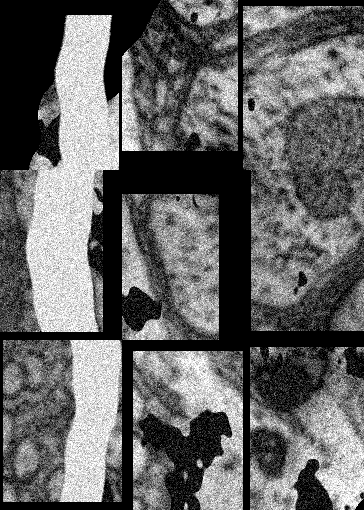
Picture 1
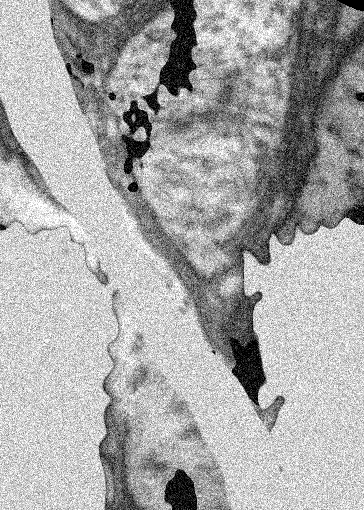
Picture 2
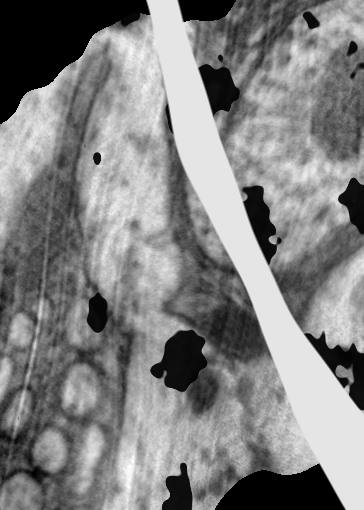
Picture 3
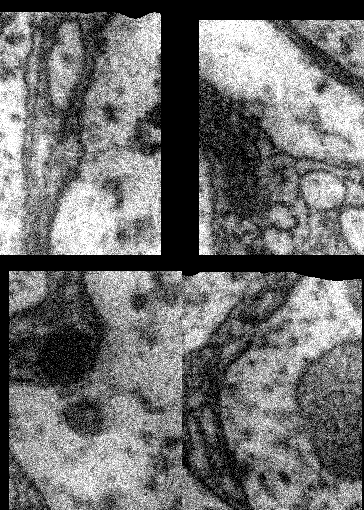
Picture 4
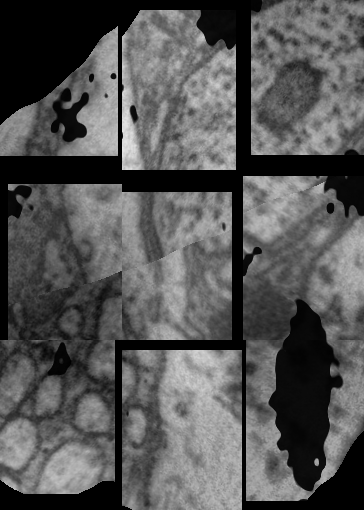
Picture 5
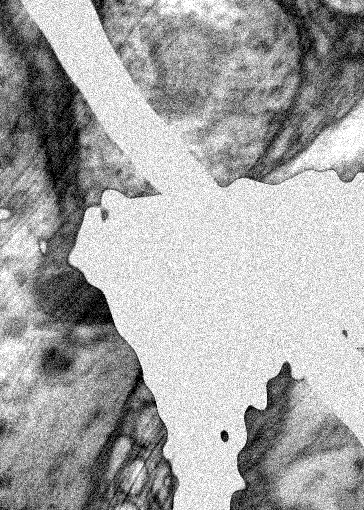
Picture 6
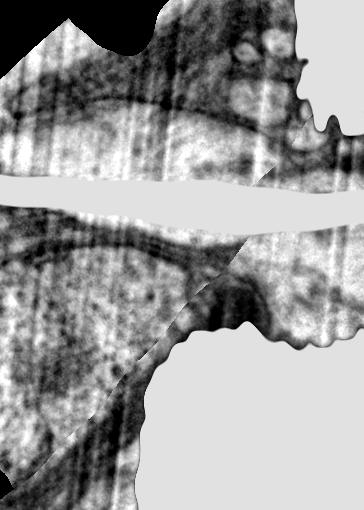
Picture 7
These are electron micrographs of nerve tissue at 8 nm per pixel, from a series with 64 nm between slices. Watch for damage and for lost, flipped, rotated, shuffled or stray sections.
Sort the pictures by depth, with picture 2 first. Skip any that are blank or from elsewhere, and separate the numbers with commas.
2, 7, 5, 6, 3, 4, 1

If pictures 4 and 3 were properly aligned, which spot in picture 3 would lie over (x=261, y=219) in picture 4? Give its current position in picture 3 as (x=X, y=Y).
(x=31, y=300)

